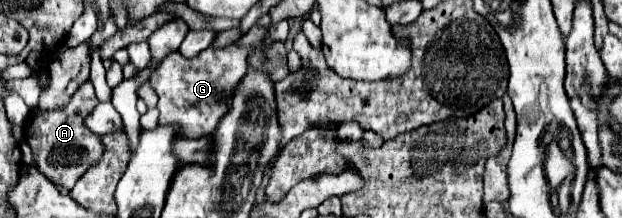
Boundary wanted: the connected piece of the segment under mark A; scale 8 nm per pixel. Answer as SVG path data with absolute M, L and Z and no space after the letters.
M88 79L78 87L78 91L72 95L72 99L66 103L66 107L58 107L52 111L42 111L40 107L36 107L30 111L28 129L34 131L34 137L26 137L26 143L32 149L36 167L50 181L56 181L58 185L66 187L68 191L86 173L88 165L94 165L104 155L104 143L102 143L100 135L92 133L84 123L86 117L94 111L94 107L98 103L100 101L94 93L94 85Z

